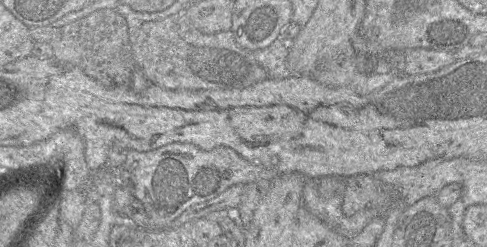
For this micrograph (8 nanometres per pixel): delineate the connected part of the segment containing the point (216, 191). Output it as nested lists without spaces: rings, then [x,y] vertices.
[[[181,142],[146,152],[130,150],[124,169],[128,172],[131,192],[152,220],[153,230],[172,227],[173,221],[184,211],[215,198],[232,185],[245,185],[262,179],[273,181],[280,175],[275,170],[249,162],[230,147],[217,146],[205,151],[193,144]]]

